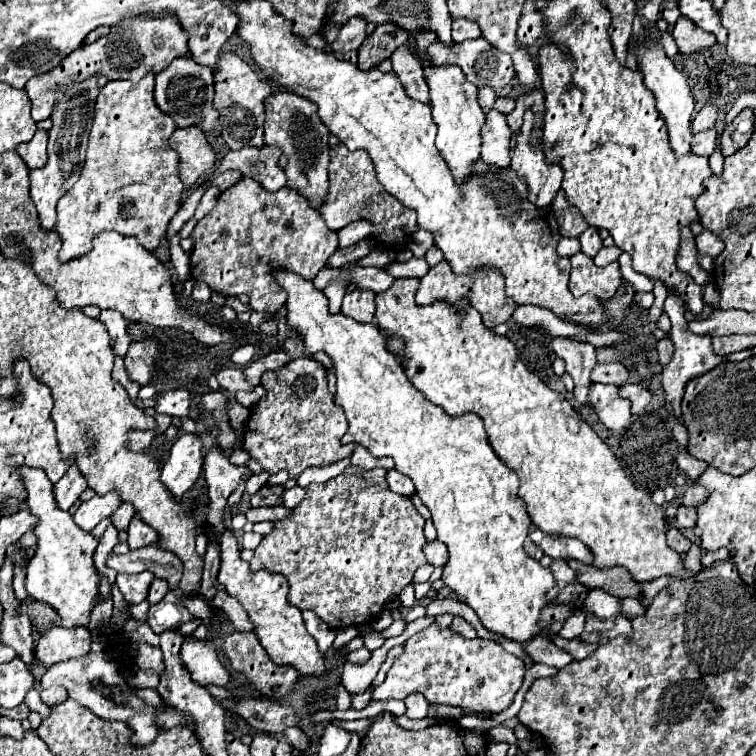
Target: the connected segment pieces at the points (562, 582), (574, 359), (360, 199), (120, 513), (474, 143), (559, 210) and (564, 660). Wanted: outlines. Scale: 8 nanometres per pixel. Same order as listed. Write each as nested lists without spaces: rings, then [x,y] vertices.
[[[558,558],[558,560],[554,560],[552,562],[552,574],[554,574],[554,578],[556,578],[556,588],[552,590],[552,594],[548,596],[548,600],[552,602],[554,598],[556,598],[556,594],[566,586],[566,584],[570,584],[570,582],[576,582],[576,576],[572,574],[572,570],[570,570],[570,566],[562,560],[562,558]]]
[[[554,338],[550,340],[554,352],[564,358],[566,372],[574,380],[574,398],[582,406],[590,406],[588,402],[588,386],[590,372],[596,366],[596,350],[586,342],[576,342],[572,338]]]
[[[344,144],[330,150],[330,166],[328,166],[328,194],[320,204],[320,214],[326,220],[326,226],[334,232],[344,228],[356,220],[368,220],[372,224],[372,232],[368,238],[390,236],[396,246],[406,246],[408,238],[418,230],[416,213],[403,206],[394,196],[384,190],[378,182],[374,164],[366,150],[350,152]]]
[[[126,502],[110,516],[112,518],[112,524],[114,524],[114,528],[118,530],[118,532],[122,532],[122,530],[128,530],[128,524],[130,524],[130,520],[132,520],[132,516],[134,516],[134,510],[132,510],[132,506],[128,506]]]
[[[424,66],[424,76],[430,86],[430,104],[432,104],[432,118],[438,124],[438,138],[436,148],[444,156],[448,168],[456,184],[468,182],[474,162],[480,160],[480,128],[484,126],[484,112],[476,100],[476,86],[468,82],[458,66]]]
[[[560,190],[560,194],[556,194],[556,200],[552,204],[552,212],[558,220],[558,230],[562,236],[578,238],[588,228],[588,222],[582,218],[582,214],[566,202],[566,196],[562,190]]]
[[[536,638],[536,642],[528,642],[528,646],[524,646],[530,656],[534,658],[534,662],[540,662],[540,664],[548,664],[548,666],[554,666],[554,668],[564,668],[566,664],[570,664],[574,658],[564,652],[562,648],[558,648],[556,644],[552,644],[550,640],[546,638]]]

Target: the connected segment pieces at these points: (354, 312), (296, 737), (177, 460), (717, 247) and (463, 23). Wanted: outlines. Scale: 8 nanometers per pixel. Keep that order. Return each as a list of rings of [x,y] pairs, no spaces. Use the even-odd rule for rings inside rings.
[[[352,290],[344,296],[342,302],[342,314],[354,318],[356,322],[374,322],[374,312],[376,312],[376,304],[374,304],[376,292],[372,290]]]
[[[288,728],[284,732],[284,736],[296,750],[308,750],[310,748],[310,738],[300,728]]]
[[[182,434],[174,440],[162,468],[162,484],[182,498],[182,494],[196,482],[202,470],[202,442],[198,434]]]
[[[704,230],[704,232],[696,238],[696,246],[698,246],[698,252],[710,254],[710,256],[718,256],[718,254],[724,250],[724,242],[722,242],[716,234],[712,234],[712,232],[708,232],[708,230]]]
[[[458,18],[452,22],[452,40],[454,42],[464,42],[468,38],[478,38],[480,36],[480,28],[476,26],[476,22],[468,20],[468,18]]]

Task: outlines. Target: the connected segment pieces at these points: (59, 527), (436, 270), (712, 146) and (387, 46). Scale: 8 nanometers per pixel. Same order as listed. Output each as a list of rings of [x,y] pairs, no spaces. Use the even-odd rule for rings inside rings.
[[[24,466],[20,474],[28,490],[26,506],[38,518],[38,526],[34,530],[34,534],[38,536],[38,548],[28,564],[26,590],[34,600],[54,608],[54,612],[60,618],[58,622],[60,626],[88,628],[90,612],[96,606],[96,596],[100,586],[100,574],[94,566],[94,550],[98,546],[98,540],[92,538],[92,534],[84,532],[80,526],[76,526],[70,512],[58,510],[52,494],[52,482],[44,474],[44,470]]]
[[[440,262],[438,266],[430,268],[430,272],[420,280],[420,286],[418,286],[418,292],[416,292],[416,302],[420,306],[426,306],[426,304],[434,304],[434,302],[448,302],[448,304],[456,304],[460,300],[468,300],[468,304],[472,308],[476,308],[480,314],[482,314],[482,322],[486,328],[494,328],[502,322],[506,322],[514,308],[516,308],[516,302],[512,302],[506,294],[504,294],[504,278],[500,278],[500,272],[498,270],[488,270],[488,272],[476,272],[476,274],[466,274],[466,276],[458,276],[452,272],[452,268],[448,266],[448,262]]]
[[[710,128],[710,130],[694,134],[690,152],[696,156],[710,156],[716,150],[716,146],[718,146],[718,132],[714,128]]]
[[[392,24],[376,26],[374,34],[368,36],[366,42],[358,48],[358,68],[360,70],[376,68],[380,62],[388,60],[398,46],[404,46],[408,38],[410,34],[398,26]]]

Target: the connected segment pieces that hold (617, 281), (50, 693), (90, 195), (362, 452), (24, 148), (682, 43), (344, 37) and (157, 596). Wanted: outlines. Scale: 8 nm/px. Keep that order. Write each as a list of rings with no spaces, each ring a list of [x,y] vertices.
[[[582,252],[572,256],[570,261],[570,292],[574,296],[582,296],[586,292],[592,292],[600,298],[608,298],[608,296],[614,296],[622,284],[622,274],[620,274],[618,262],[598,268]]]
[[[54,686],[54,689],[46,689],[42,691],[41,699],[46,706],[56,706],[62,704],[66,700],[66,690],[60,686]]]
[[[154,74],[144,76],[140,82],[108,82],[100,90],[80,180],[58,202],[56,232],[62,238],[60,262],[88,254],[92,240],[104,230],[136,236],[150,252],[160,246],[170,220],[182,204],[180,196],[184,192],[178,168],[180,160],[168,144],[174,130],[172,118],[154,104]]]
[[[356,446],[350,458],[352,464],[362,466],[362,468],[376,468],[376,466],[384,466],[386,470],[394,468],[394,460],[392,458],[374,458],[364,446]]]
[[[36,130],[32,142],[20,144],[16,148],[16,152],[22,156],[22,160],[26,162],[26,166],[30,170],[42,168],[46,164],[46,160],[48,160],[48,156],[46,156],[46,144],[48,144],[48,132],[46,130]]]
[[[678,18],[674,30],[672,30],[674,42],[680,50],[680,54],[694,54],[704,48],[710,48],[716,44],[716,36],[708,34],[706,30],[700,30],[698,26],[692,26],[686,18]]]
[[[350,18],[348,24],[342,26],[340,34],[336,36],[336,40],[330,44],[332,52],[344,54],[350,50],[356,50],[366,38],[366,22],[362,18]]]
[[[154,578],[154,582],[150,584],[150,590],[148,590],[148,602],[150,604],[156,604],[156,602],[160,602],[164,596],[166,596],[166,592],[168,592],[170,588],[168,588],[168,584],[162,580],[162,578]]]

